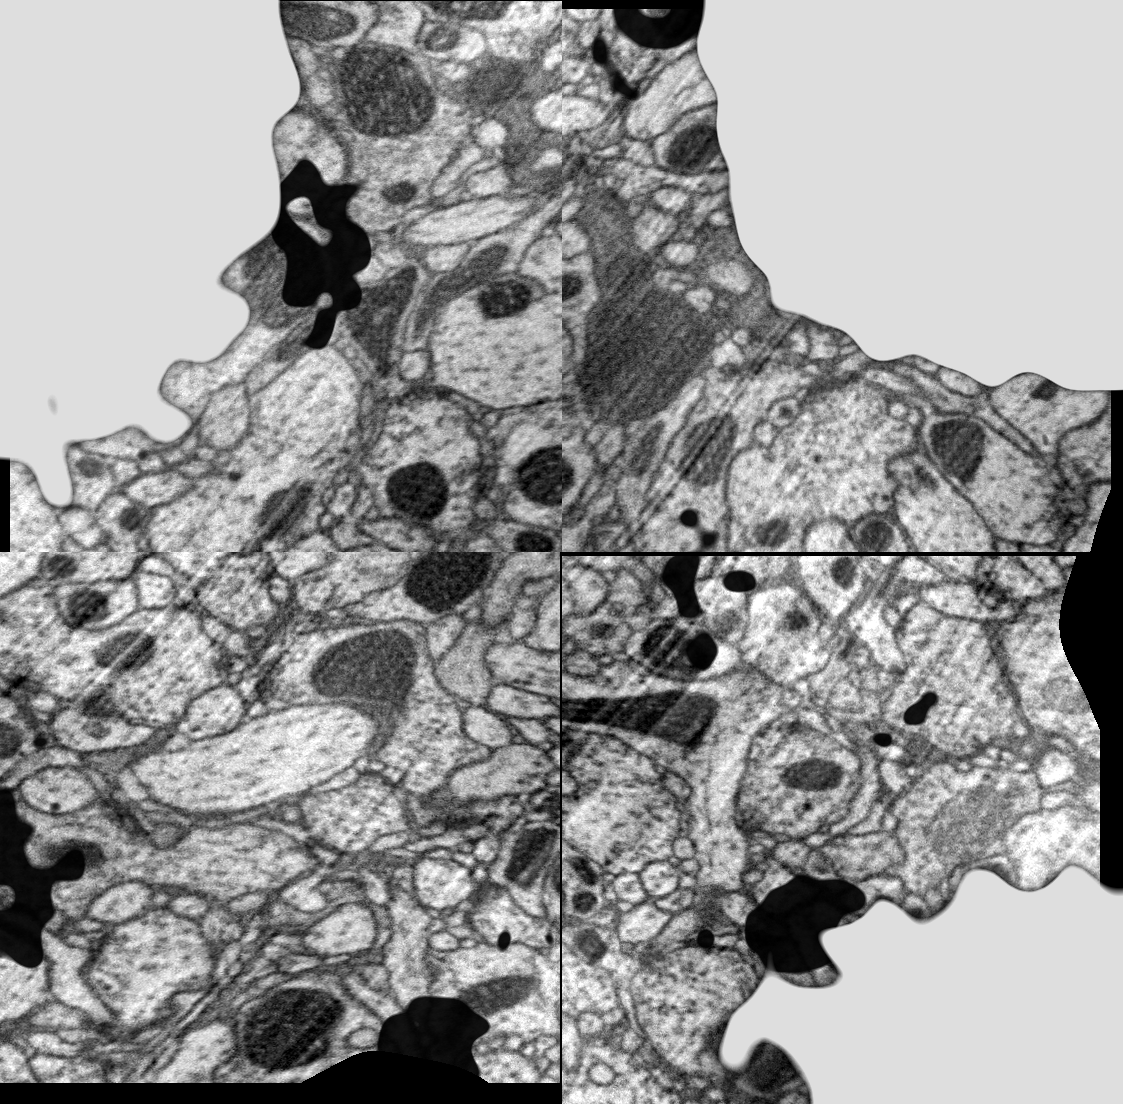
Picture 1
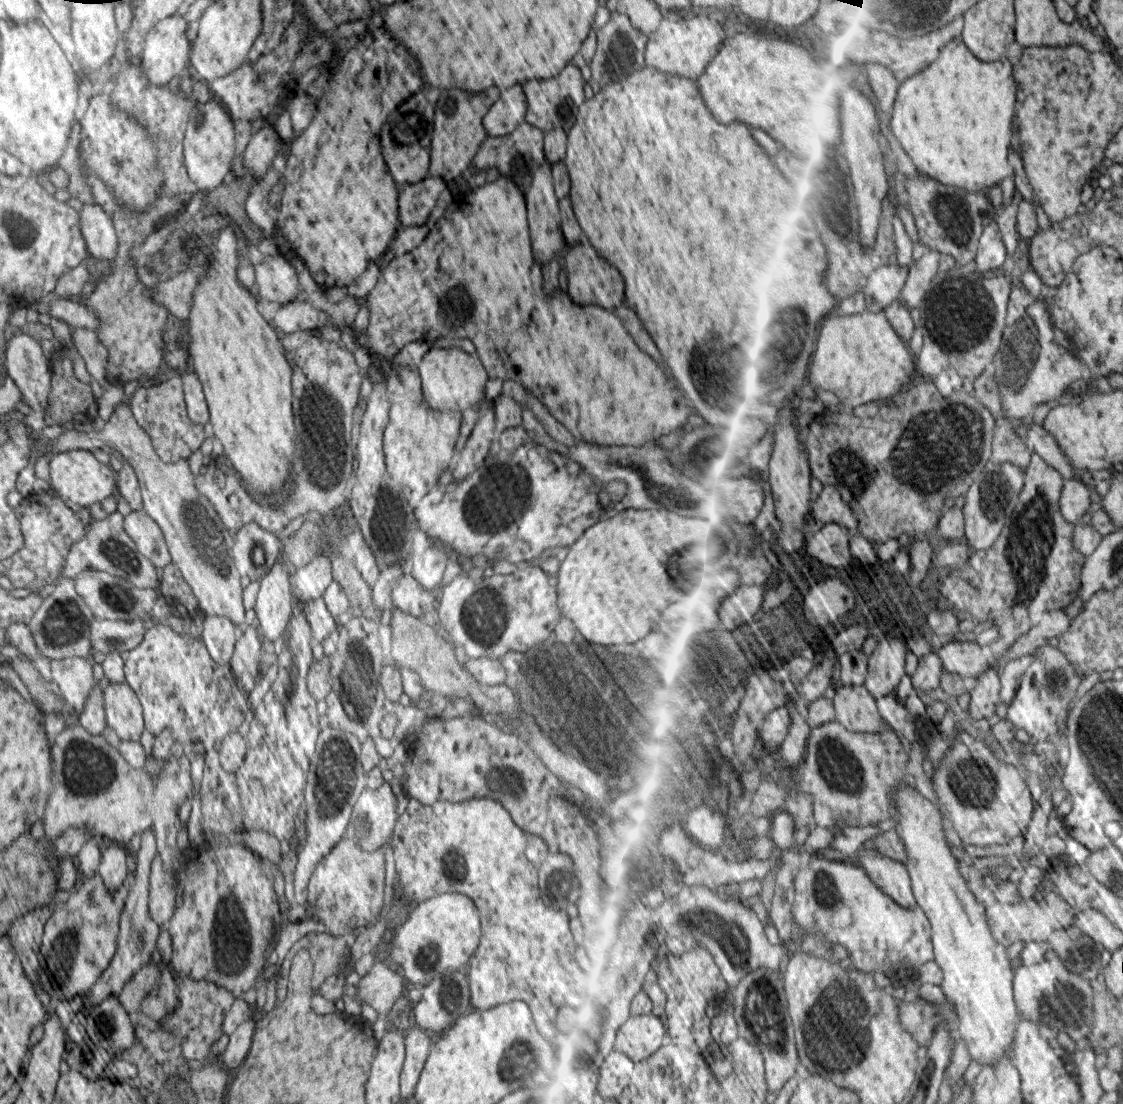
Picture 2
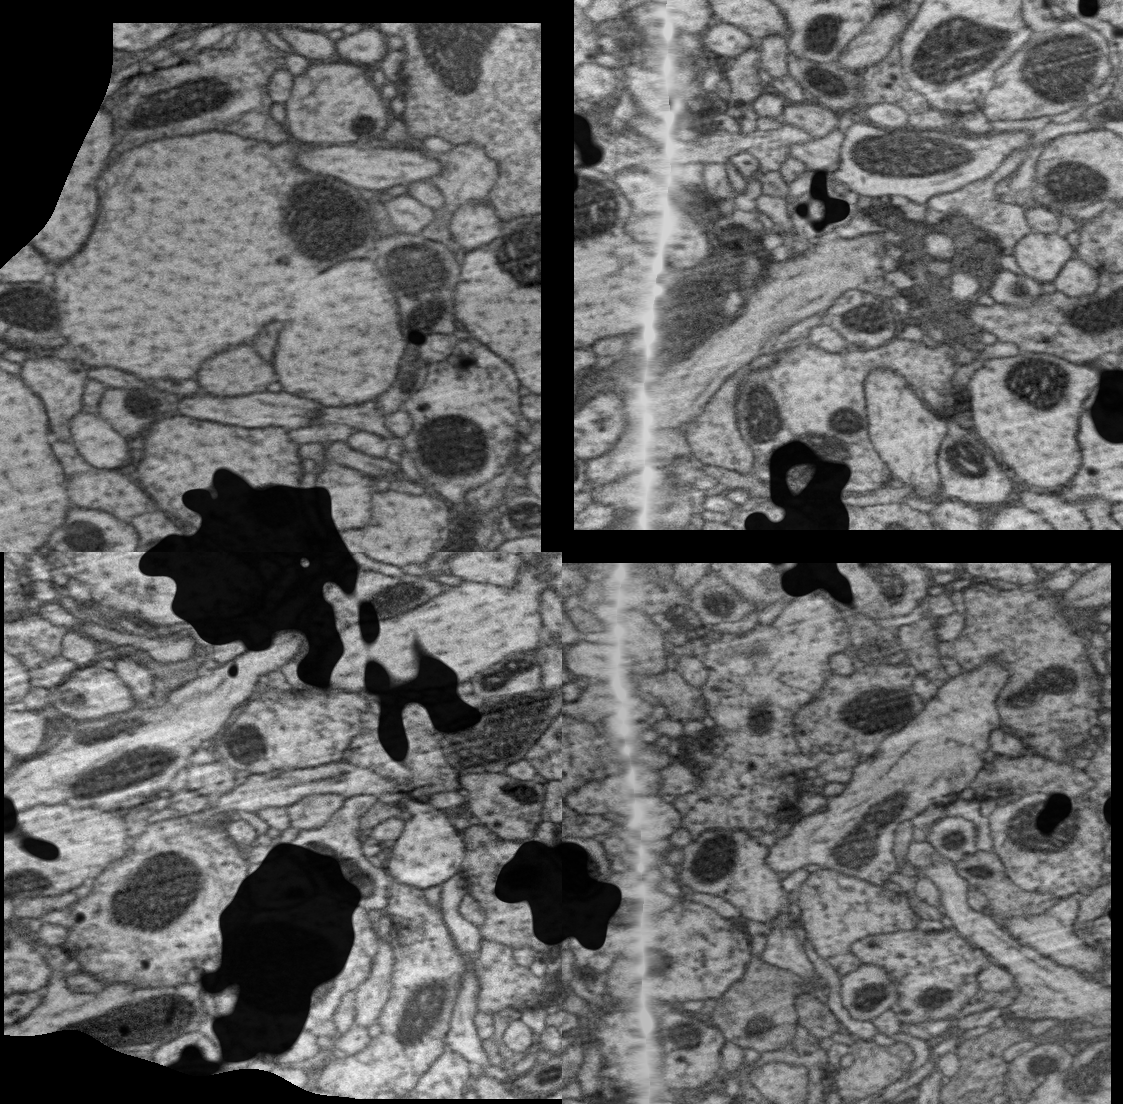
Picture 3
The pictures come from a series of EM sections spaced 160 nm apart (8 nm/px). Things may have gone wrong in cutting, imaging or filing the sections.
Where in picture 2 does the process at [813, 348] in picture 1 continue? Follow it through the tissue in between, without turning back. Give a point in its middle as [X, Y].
[738, 943]

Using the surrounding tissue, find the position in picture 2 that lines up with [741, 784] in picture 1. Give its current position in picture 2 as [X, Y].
[223, 839]

